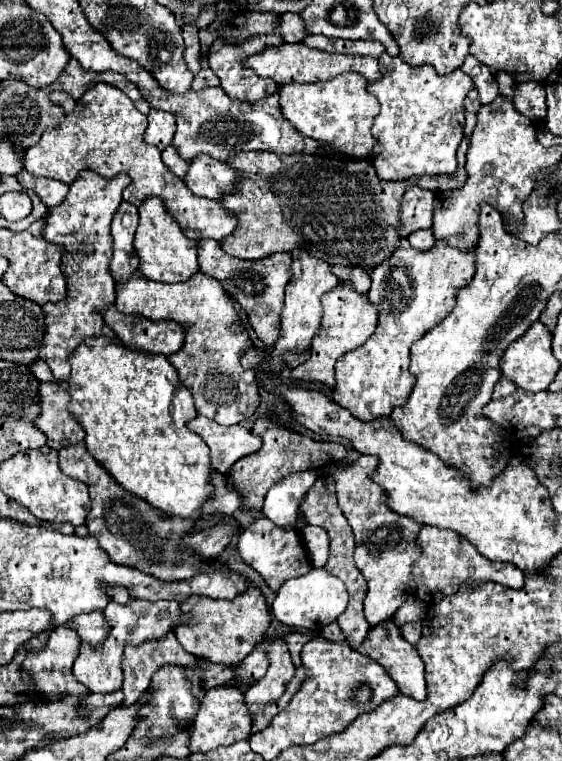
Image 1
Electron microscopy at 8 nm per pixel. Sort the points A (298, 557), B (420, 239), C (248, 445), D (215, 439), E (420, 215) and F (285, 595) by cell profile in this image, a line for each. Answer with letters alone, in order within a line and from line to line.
A
B
C D
E
F

